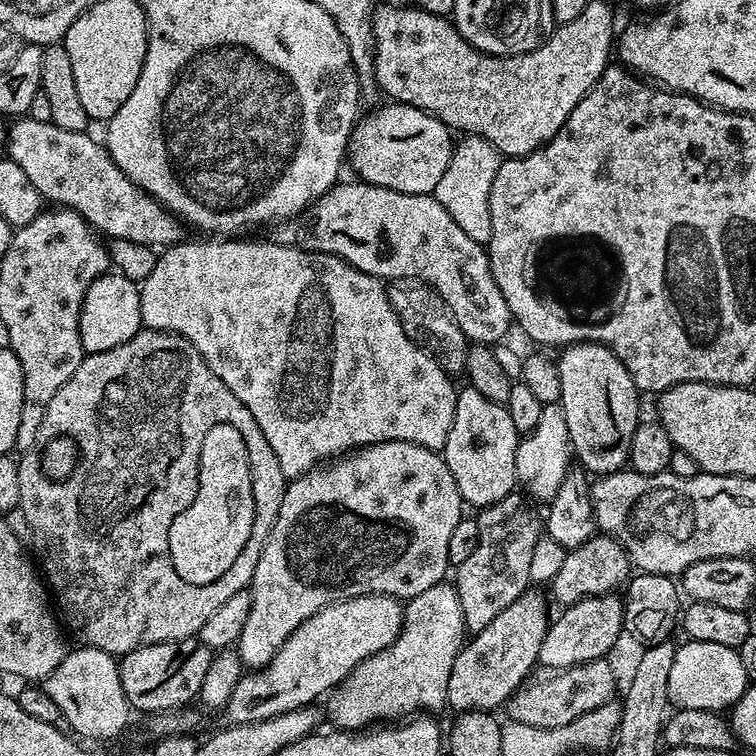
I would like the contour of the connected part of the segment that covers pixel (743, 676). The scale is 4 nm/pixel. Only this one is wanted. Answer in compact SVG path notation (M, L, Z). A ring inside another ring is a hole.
M685 639L676 649L670 669L668 703L673 709L706 710L723 713L738 703L750 687L746 669L742 667L739 651L715 642Z

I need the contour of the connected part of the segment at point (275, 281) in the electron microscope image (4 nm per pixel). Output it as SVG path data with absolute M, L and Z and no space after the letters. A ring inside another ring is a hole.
M252 238L196 239L200 240L189 239L187 242L173 244L157 255L156 265L139 285L141 325L163 332L176 332L191 342L194 350L202 354L206 366L210 366L210 370L214 370L214 374L218 374L218 378L222 378L222 382L234 390L242 406L254 414L254 422L258 422L258 430L266 434L266 442L270 442L270 447L274 449L284 476L301 476L333 458L382 442L410 442L423 448L443 450L450 434L450 426L454 422L457 385L452 385L453 377L444 371L444 367L429 352L419 348L406 334L406 330L402 330L402 322L388 301L388 289L377 277L350 266L336 256L325 252L307 252L304 248L290 244L263 244L260 240L248 240Z

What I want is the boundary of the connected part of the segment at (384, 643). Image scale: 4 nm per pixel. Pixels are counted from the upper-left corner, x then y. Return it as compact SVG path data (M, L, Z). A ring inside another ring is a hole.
M355 596L320 608L318 614L306 618L306 622L302 622L286 642L282 642L278 654L274 654L267 666L245 671L240 677L226 705L229 721L232 724L253 724L281 716L290 710L309 707L320 695L323 697L331 693L363 660L389 648L403 625L404 604L395 596Z

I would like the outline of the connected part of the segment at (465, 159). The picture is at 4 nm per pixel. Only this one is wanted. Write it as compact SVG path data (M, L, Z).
M465 135L457 139L450 164L434 193L436 200L446 206L450 218L454 218L474 242L482 245L487 245L490 238L490 186L494 186L494 174L498 174L501 159L496 148L480 136Z

